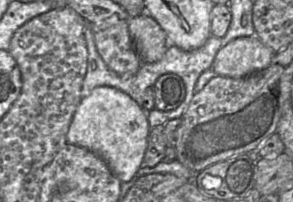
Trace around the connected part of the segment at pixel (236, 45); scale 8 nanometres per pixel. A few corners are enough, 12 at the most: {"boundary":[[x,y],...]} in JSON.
{"boundary":[[256,36],[217,52],[217,75],[243,78],[267,68],[275,52]]}

